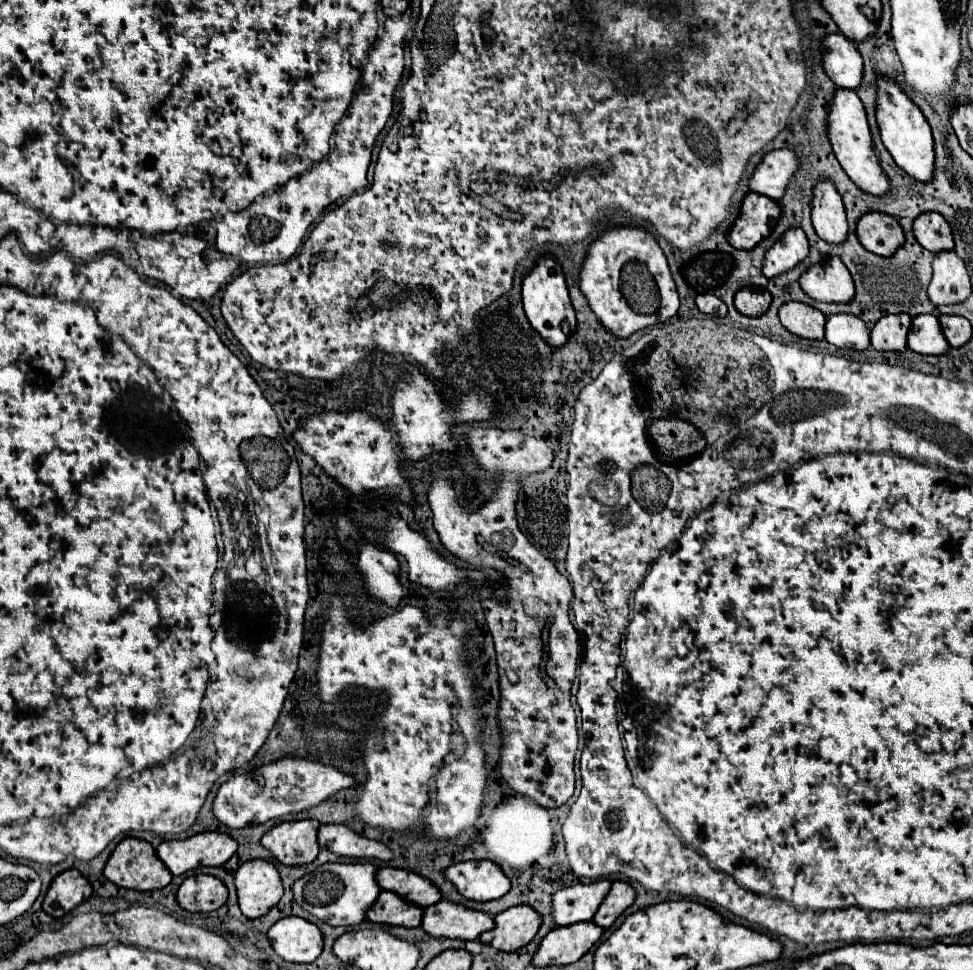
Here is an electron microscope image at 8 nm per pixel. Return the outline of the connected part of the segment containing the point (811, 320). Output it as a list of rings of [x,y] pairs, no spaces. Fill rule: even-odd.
[[[790,301],[780,307],[780,323],[794,335],[806,339],[824,339],[826,315],[806,303]]]

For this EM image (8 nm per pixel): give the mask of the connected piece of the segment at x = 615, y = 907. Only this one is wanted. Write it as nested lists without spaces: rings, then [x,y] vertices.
[[[614,881],[606,899],[598,907],[594,921],[600,927],[608,929],[634,903],[634,897],[636,897],[636,891],[626,881]]]

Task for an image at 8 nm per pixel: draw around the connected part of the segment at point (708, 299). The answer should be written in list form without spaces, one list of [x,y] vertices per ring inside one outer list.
[[[704,293],[704,295],[698,295],[696,297],[696,305],[702,313],[708,313],[708,315],[716,315],[716,317],[724,317],[728,311],[726,311],[726,305],[722,303],[722,299],[718,299],[716,295],[710,295],[710,293]]]

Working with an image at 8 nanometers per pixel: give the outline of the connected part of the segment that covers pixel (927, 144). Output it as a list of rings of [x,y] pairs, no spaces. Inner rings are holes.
[[[878,75],[878,87],[876,87],[876,123],[880,127],[882,143],[908,175],[912,175],[918,181],[930,181],[934,173],[934,141],[932,131],[922,115],[922,111],[916,107],[916,103],[902,91],[902,87],[886,75]]]

